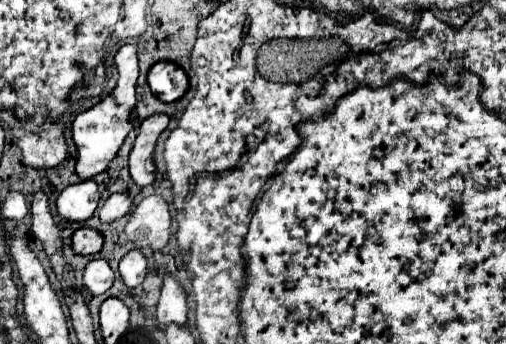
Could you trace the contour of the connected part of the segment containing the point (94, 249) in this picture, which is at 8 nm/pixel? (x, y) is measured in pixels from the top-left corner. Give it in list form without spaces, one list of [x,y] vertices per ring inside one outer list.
[[[78,228],[72,234],[72,250],[80,256],[92,256],[98,254],[102,248],[102,236],[100,232],[92,230],[92,228]]]

